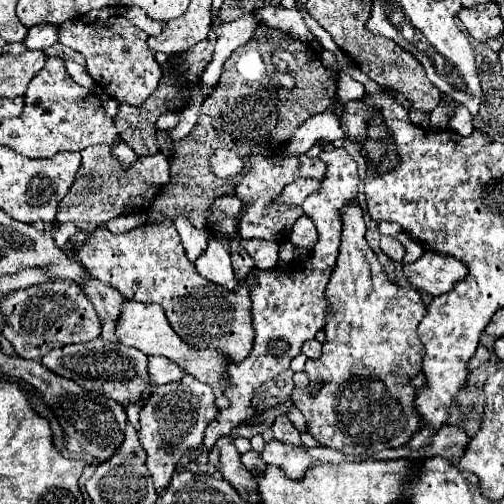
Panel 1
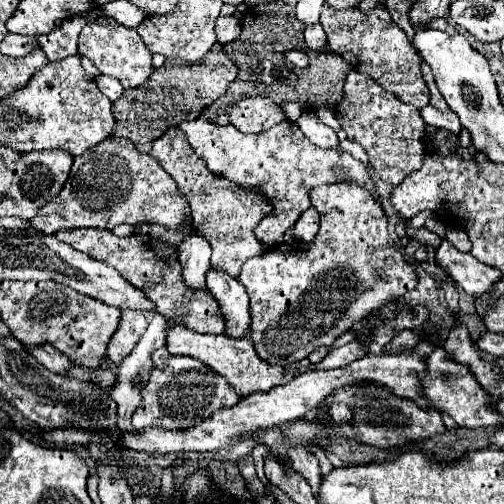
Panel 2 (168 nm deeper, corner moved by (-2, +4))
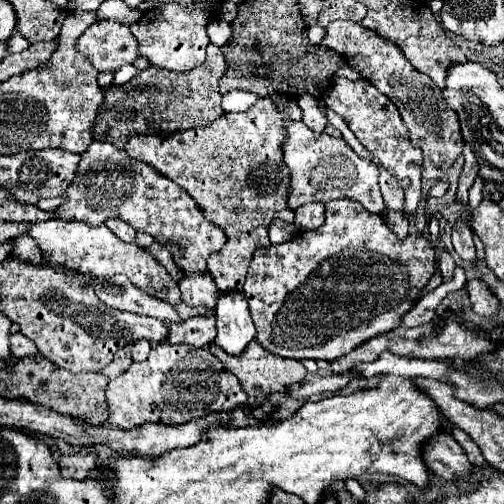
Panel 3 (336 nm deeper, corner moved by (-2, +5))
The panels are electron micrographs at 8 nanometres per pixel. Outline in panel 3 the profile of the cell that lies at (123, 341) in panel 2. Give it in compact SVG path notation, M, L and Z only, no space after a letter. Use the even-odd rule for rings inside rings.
M133 344L123 346L123 348L115 354L115 358L111 360L110 364L103 368L100 373L110 380L115 378L115 376L119 376L119 374L123 374L123 372L131 366L131 346L133 346Z

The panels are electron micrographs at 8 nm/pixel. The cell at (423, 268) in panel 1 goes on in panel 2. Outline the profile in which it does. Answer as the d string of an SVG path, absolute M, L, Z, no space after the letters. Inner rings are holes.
M447 239L441 241L435 253L435 261L441 273L451 277L455 287L463 289L471 297L479 297L481 293L485 293L501 275L493 267L477 261L471 253L457 251Z

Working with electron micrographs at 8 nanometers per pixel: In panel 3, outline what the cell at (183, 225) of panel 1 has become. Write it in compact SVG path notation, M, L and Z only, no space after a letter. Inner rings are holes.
M185 274L185 278L179 282L179 288L187 306L213 308L219 298L219 288L215 286L211 274Z

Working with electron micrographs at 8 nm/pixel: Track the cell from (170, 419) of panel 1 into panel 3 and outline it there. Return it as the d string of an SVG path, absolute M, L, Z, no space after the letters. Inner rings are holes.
M163 342L151 348L145 362L133 362L127 372L109 380L105 400L109 404L109 424L121 430L131 430L147 422L176 426L211 412L231 412L247 404L247 394L243 392L239 380L223 368L223 364L209 352L209 348L195 350L195 346L169 346Z

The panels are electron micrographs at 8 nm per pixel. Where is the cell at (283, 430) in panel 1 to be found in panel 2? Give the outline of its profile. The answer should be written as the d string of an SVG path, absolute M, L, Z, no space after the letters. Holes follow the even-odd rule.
M291 447L291 465L311 483L313 495L317 495L321 485L321 473L315 455L311 451L303 451L303 447Z

